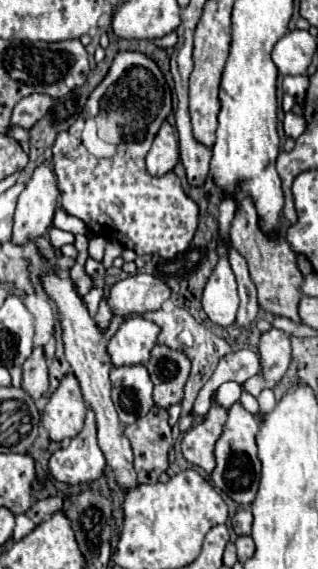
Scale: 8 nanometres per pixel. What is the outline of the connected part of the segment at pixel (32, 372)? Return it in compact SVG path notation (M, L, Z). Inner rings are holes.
M34 348L32 356L24 362L22 372L22 388L32 396L32 400L40 400L48 390L48 368L42 348Z

